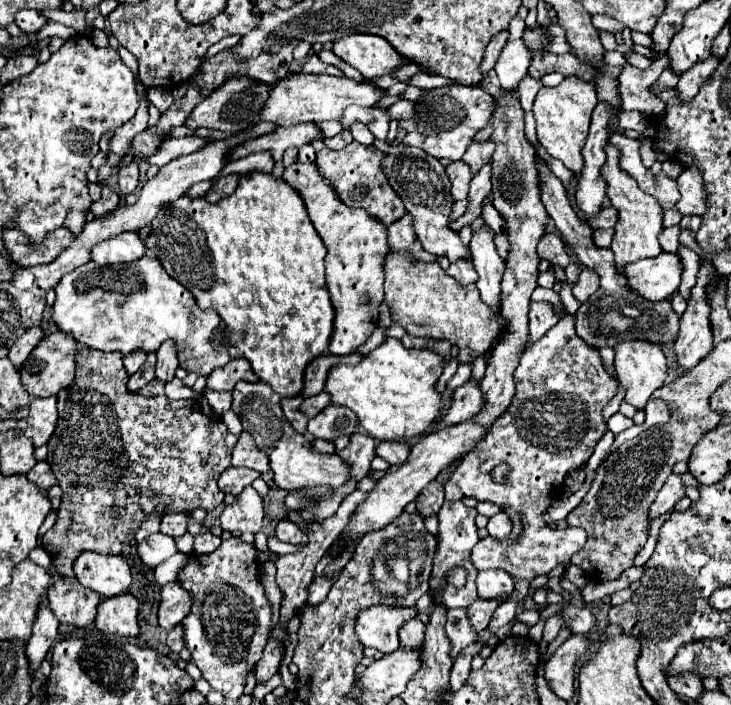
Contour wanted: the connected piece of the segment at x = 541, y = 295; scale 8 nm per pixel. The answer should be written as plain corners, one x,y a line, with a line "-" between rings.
537,286
537,290
532,293
531,301
545,301
553,304
553,310
555,310
555,314
557,314
557,316
563,316
563,314
567,314
567,310
563,308
563,302
561,302
561,298
559,298
559,294
557,294
555,290
545,290
545,288

